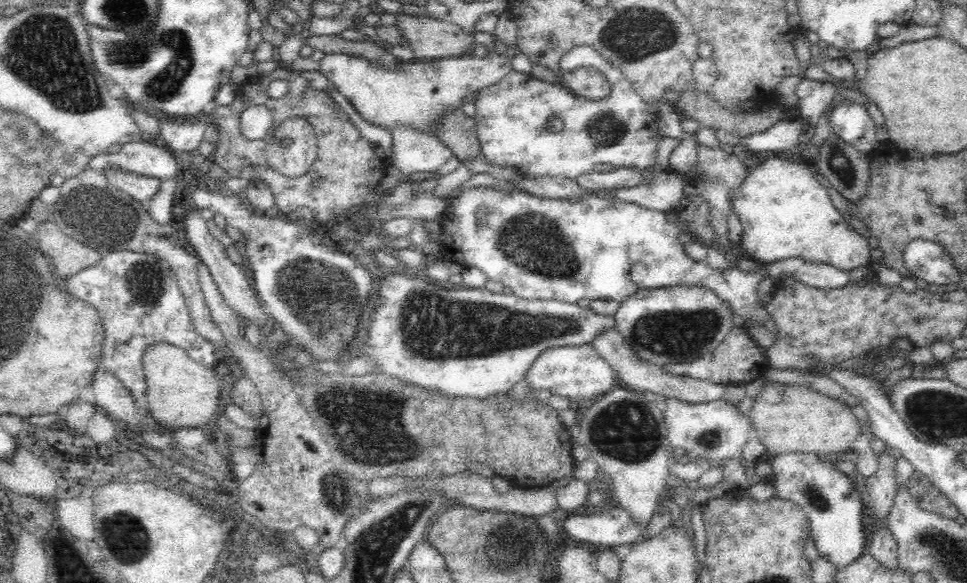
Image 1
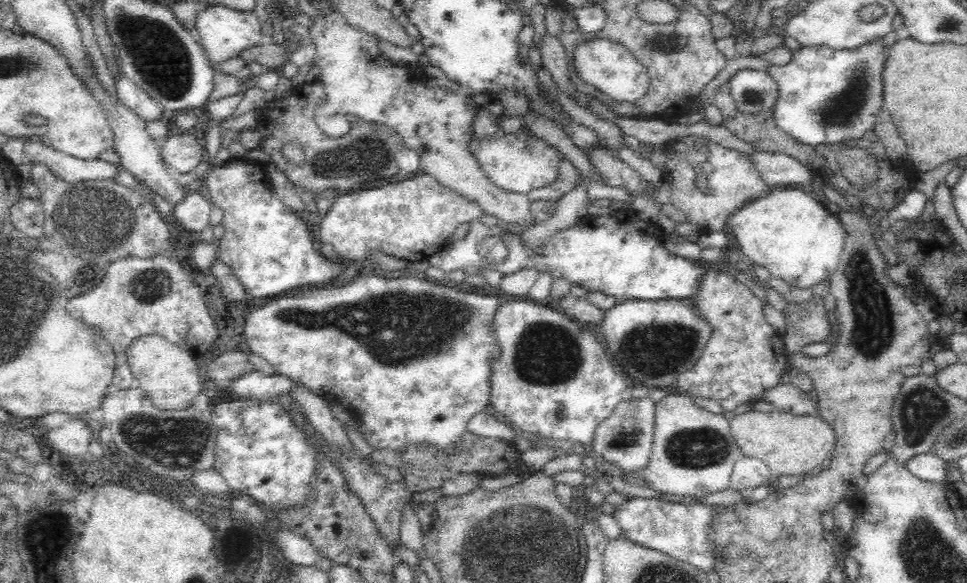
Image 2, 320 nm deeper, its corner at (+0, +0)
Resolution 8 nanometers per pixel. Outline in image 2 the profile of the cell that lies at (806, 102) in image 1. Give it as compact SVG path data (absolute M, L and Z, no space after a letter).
M738 70L727 87L737 111L744 114L772 109L779 94L776 82L762 70Z

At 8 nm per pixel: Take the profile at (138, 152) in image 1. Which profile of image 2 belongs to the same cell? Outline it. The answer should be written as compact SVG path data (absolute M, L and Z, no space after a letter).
M198 132L178 133L161 148L163 162L174 174L192 172L206 160L206 148Z

